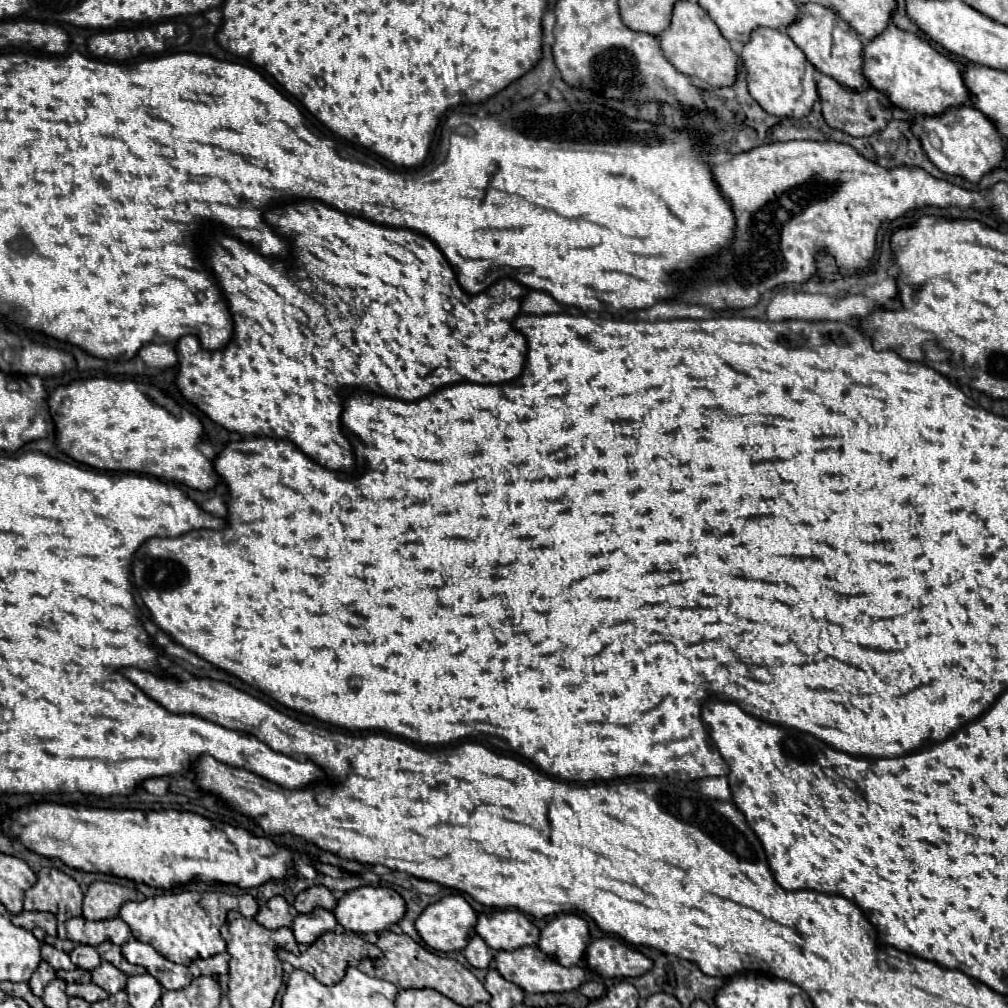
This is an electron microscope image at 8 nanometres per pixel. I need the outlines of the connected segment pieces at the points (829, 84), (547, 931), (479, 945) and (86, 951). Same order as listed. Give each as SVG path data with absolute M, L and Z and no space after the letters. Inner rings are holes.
M817 73L817 93L819 93L819 99L821 99L821 113L823 113L823 119L829 127L833 129L839 129L843 133L849 133L853 137L869 137L881 129L887 127L887 123L891 121L893 117L893 105L889 103L889 99L873 89L873 87L867 87L865 91L849 91L845 87L841 87L833 77L829 75L823 75L823 73ZM857 95L859 95L859 107L857 107Z
M563 913L541 931L537 947L563 967L579 965L589 943L589 925L575 913Z
M475 935L469 941L469 945L463 949L463 955L473 967L479 967L479 969L491 967L491 961L493 961L493 951L485 945L485 941L479 935Z
M75 945L75 949L71 951L71 961L75 967L87 969L87 971L93 971L101 963L95 947L91 945Z

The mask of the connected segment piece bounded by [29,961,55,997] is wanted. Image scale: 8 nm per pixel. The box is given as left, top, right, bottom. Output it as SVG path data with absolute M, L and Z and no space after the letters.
M41 961L39 967L37 967L37 971L33 973L33 977L31 977L31 981L29 981L29 987L31 987L33 995L41 997L45 985L49 985L53 979L55 979L55 969L49 967L49 963Z

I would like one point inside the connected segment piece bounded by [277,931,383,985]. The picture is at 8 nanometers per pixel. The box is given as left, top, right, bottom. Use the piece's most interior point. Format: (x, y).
(327, 959)

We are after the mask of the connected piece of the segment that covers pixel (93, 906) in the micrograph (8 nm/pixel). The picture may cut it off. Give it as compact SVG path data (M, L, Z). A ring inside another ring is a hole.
M93 881L83 901L83 917L89 921L113 919L119 915L119 909L127 901L135 901L137 891L109 883L109 881Z

